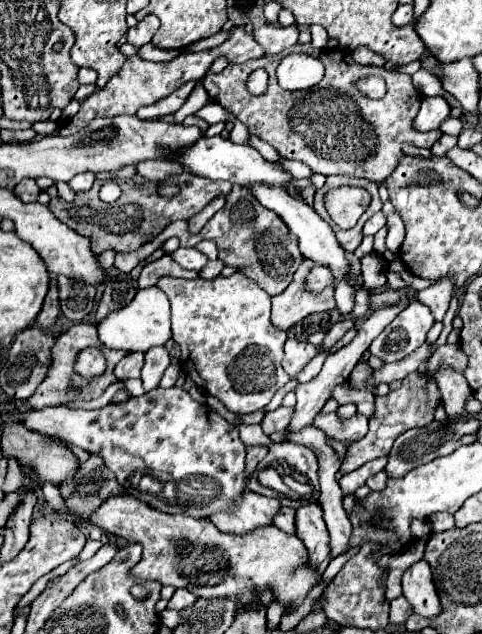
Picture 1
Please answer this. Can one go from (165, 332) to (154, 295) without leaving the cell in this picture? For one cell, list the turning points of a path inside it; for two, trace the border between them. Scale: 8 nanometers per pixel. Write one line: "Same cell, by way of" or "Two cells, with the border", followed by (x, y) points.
Same cell, by way of (151, 326)

